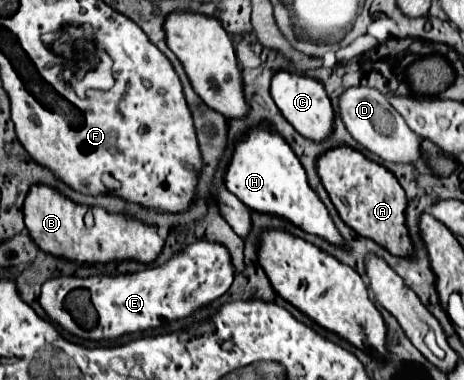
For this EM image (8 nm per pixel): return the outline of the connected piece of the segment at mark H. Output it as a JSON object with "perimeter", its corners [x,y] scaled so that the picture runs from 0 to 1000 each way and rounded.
{"perimeter":[[[575,329],[554,334],[537,355],[511,376],[502,418],[485,455],[485,487],[489,497],[515,518],[541,555],[575,561],[610,571],[614,582],[631,587],[636,597],[653,603],[657,613],[683,618],[713,645],[726,645],[744,655],[744,629],[726,608],[705,545],[683,518],[683,508],[662,482],[662,461],[653,434],[644,429],[631,392],[614,376],[606,355],[584,345]]]}

